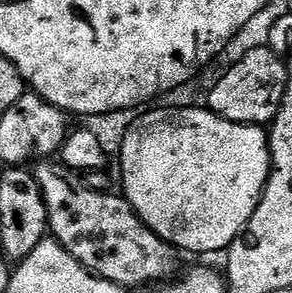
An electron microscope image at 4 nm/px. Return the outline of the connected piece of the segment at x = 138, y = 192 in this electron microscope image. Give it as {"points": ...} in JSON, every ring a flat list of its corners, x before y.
{"points":[[206,107,200,109,179,109,174,113,171,109,155,109,143,111,139,118,127,129,123,142,119,145,119,173,123,176,122,196,127,198,133,211,147,224,152,231,163,241,168,241,176,250,187,253,219,253,230,249,239,234,247,228,249,219,261,199,263,189,267,185,267,176,271,174,271,143,269,133,262,125,242,125,236,121,227,121,224,117,218,117]]}

